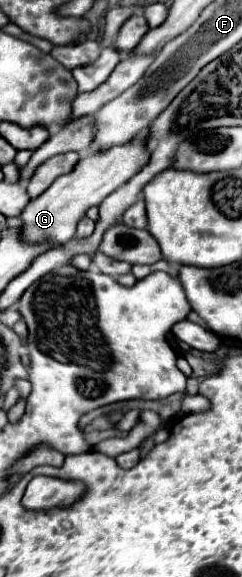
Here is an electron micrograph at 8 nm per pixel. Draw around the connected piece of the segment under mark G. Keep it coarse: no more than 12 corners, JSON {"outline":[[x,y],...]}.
{"outline":[[137,137],[81,159],[21,213],[23,241],[67,243],[87,209],[125,185]]}

